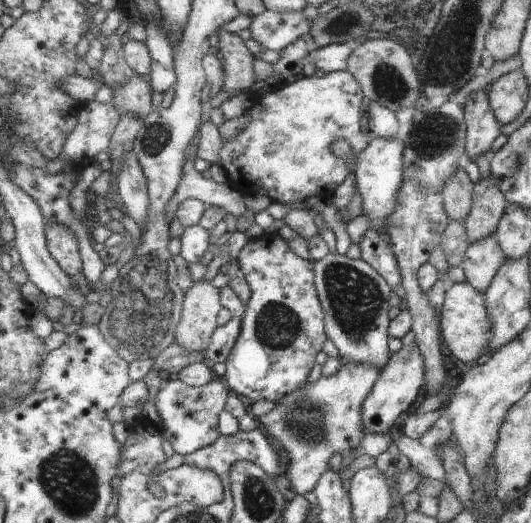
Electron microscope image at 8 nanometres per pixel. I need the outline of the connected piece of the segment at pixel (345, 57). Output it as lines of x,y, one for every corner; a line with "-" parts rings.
348,43
331,44
328,47
312,51
310,60
313,61
319,74
332,74
348,71
352,54
354,54
354,49

